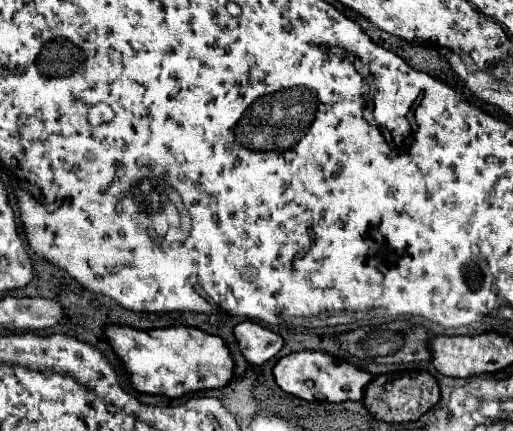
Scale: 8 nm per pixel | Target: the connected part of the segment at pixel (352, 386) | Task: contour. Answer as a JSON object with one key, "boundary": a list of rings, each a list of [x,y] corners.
{"boundary":[[[294,352],[284,358],[280,358],[272,370],[276,384],[302,400],[328,400],[328,402],[346,402],[346,400],[362,400],[364,388],[368,380],[372,380],[372,374],[358,370],[352,364],[338,362],[332,356],[324,352]]]}

